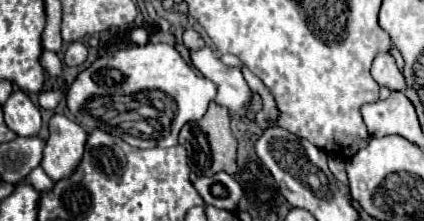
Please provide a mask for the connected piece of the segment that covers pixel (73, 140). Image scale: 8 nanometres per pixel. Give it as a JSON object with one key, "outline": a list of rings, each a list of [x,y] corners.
{"outline":[[[54,114],[50,118],[48,132],[50,134],[40,166],[52,180],[60,180],[80,162],[88,132],[62,114]]]}

